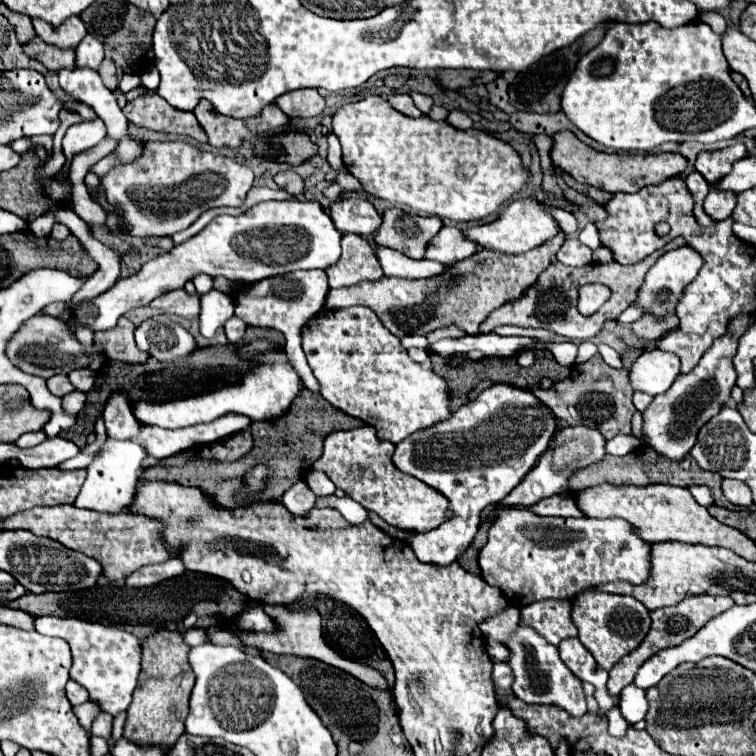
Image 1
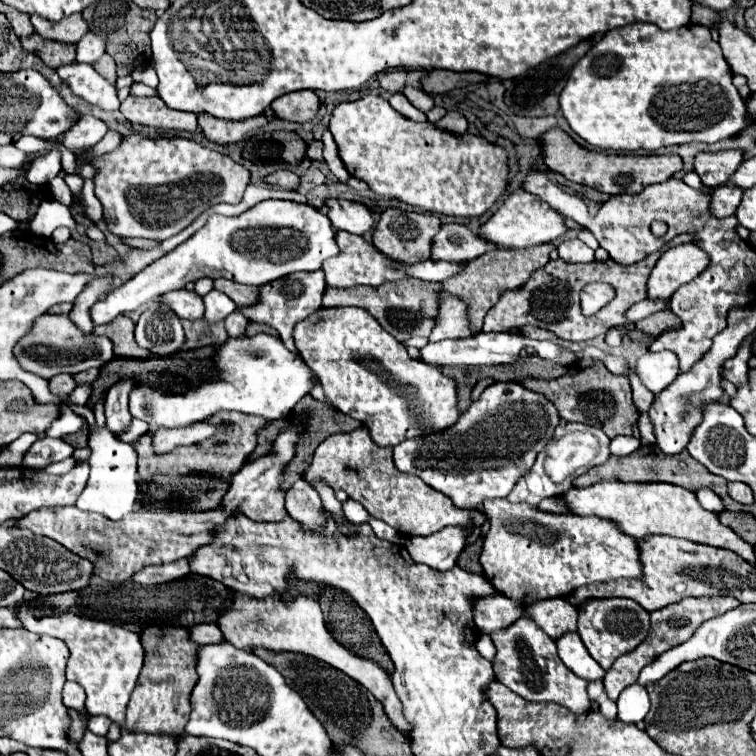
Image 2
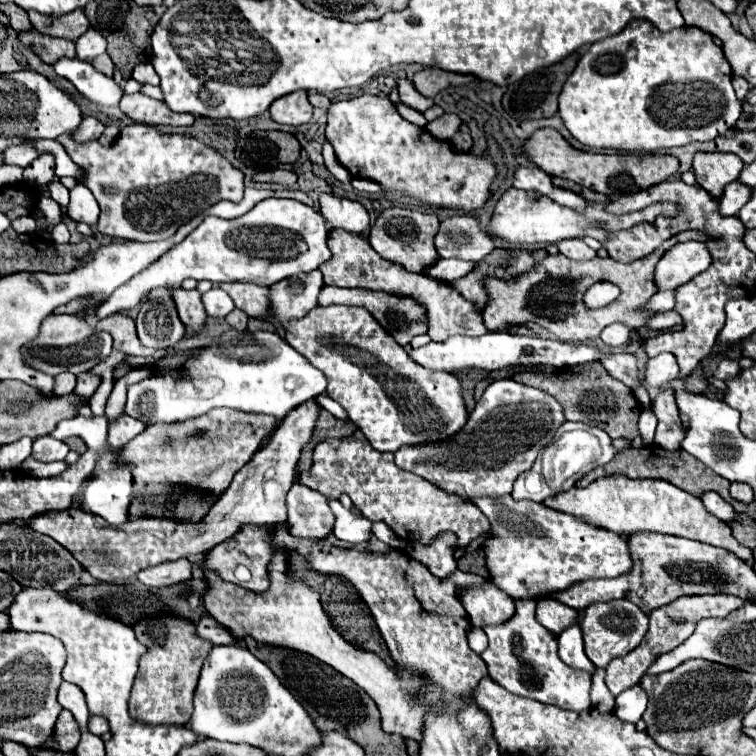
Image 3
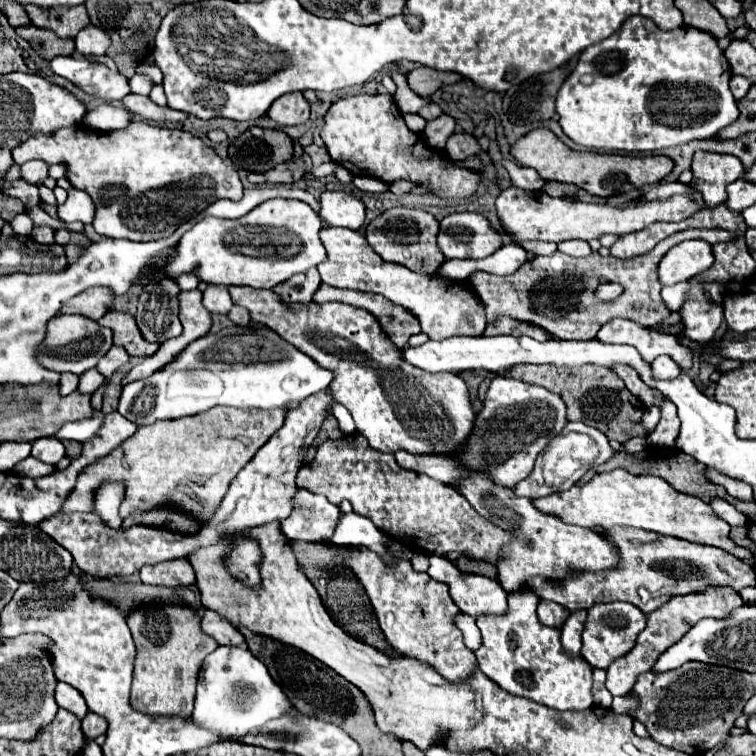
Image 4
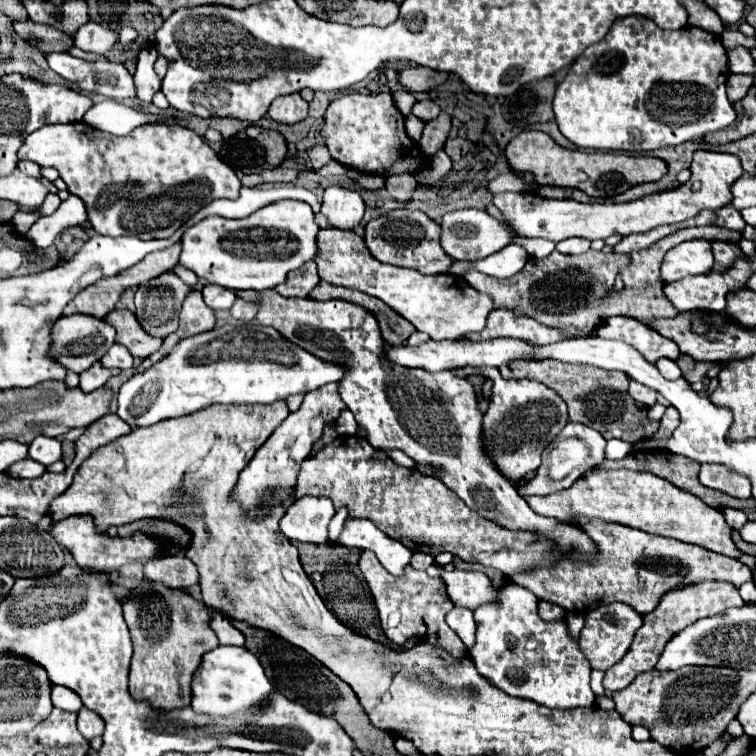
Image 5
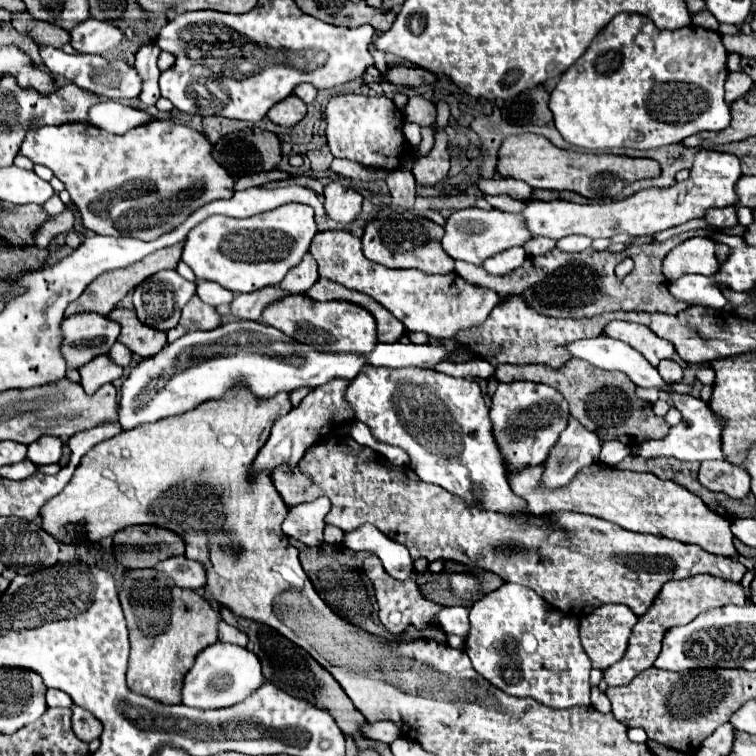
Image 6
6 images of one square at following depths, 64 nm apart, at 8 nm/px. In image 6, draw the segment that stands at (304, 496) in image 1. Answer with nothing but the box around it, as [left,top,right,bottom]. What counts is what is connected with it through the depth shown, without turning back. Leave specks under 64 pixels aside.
[282,498,330,546]

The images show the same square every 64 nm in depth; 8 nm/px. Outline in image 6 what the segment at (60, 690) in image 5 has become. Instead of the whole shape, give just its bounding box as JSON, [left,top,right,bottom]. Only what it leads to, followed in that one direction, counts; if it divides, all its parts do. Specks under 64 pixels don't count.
[46,688,72,708]

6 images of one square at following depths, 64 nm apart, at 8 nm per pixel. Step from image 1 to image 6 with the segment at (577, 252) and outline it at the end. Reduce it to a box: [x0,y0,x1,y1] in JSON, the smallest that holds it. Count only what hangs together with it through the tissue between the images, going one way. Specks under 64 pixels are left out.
[558,234,592,252]

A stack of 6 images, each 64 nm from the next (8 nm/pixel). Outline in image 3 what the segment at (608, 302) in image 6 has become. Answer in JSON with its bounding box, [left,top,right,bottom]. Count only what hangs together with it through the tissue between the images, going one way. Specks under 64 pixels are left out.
[482,230,712,342]

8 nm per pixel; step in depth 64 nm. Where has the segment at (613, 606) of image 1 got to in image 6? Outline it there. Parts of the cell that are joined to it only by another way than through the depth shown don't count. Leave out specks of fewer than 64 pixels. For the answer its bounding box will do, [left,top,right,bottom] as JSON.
[580,604,638,670]

